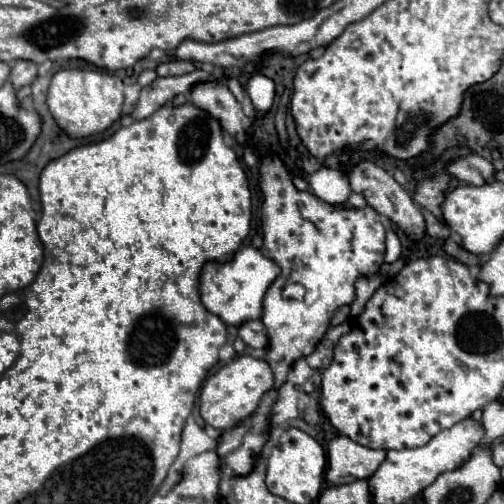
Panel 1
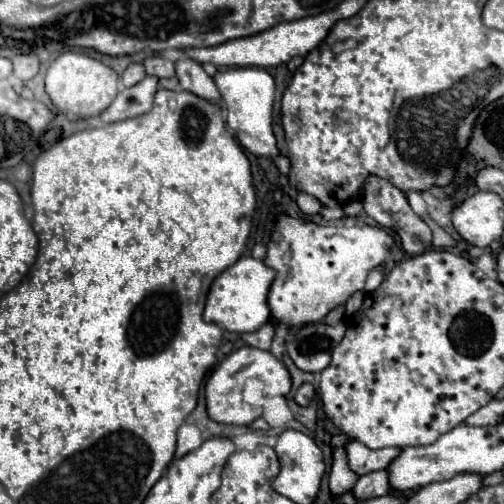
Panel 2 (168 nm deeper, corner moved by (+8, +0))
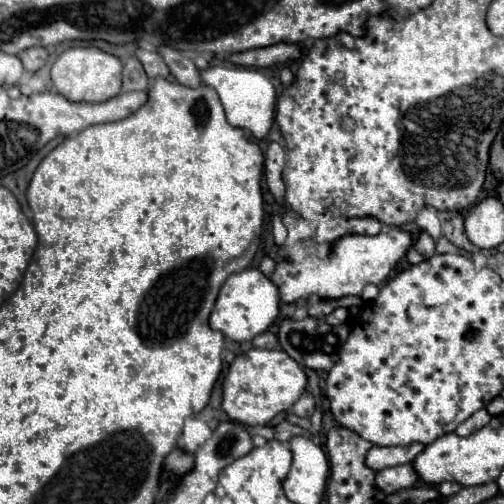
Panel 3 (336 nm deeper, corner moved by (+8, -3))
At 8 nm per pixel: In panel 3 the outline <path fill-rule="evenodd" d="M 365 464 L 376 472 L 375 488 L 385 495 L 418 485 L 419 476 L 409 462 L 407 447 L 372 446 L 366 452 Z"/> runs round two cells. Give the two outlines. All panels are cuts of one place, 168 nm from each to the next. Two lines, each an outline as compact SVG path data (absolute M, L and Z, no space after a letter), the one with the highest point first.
M372 446L365 455L365 464L371 471L378 472L387 467L395 467L409 462L407 447Z
M408 462L376 472L374 485L376 490L382 491L385 495L391 495L391 493L396 493L396 491L417 486L418 481L419 476L413 471L411 462Z

